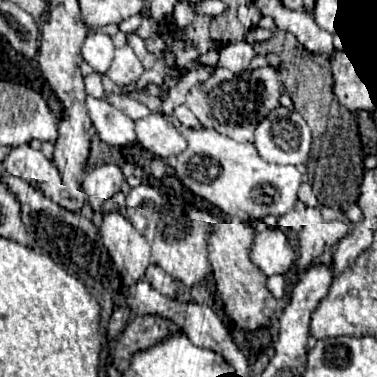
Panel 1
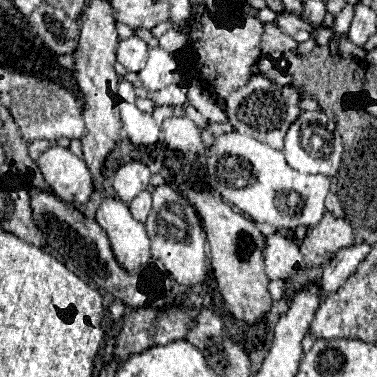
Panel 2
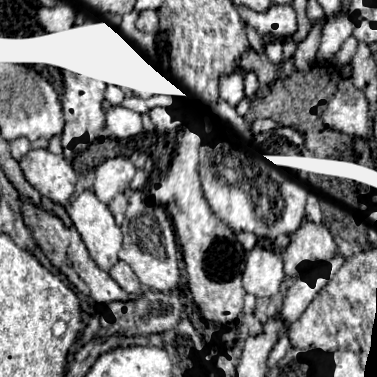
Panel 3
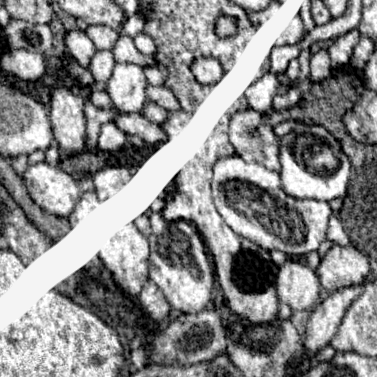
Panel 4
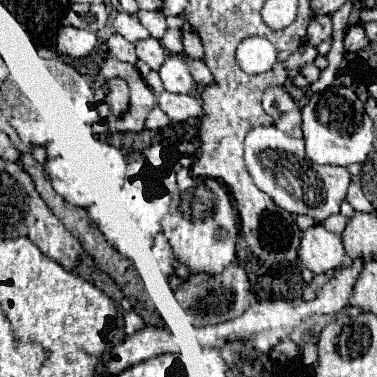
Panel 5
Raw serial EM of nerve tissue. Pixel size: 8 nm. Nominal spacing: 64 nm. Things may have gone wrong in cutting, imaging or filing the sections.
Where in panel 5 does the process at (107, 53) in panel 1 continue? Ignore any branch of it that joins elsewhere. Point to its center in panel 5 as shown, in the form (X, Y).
(152, 51)

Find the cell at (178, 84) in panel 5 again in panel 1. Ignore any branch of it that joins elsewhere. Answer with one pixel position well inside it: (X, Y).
(127, 68)

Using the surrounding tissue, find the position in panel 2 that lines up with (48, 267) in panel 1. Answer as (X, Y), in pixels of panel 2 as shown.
(47, 261)

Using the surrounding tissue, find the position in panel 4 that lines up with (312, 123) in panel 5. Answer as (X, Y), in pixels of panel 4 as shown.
(284, 157)

